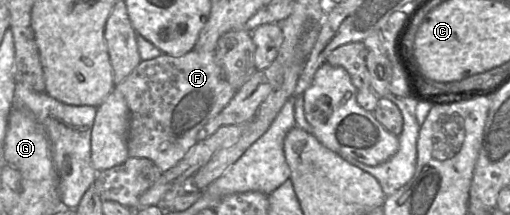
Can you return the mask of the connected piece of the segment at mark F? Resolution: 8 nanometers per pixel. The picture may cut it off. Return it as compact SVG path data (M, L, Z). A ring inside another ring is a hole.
M192 49L181 56L162 53L141 62L119 84L115 85L124 96L130 111L127 148L129 157L151 159L162 172L177 164L198 142L200 129L215 117L232 99L236 90L225 78L215 59L215 53Z

